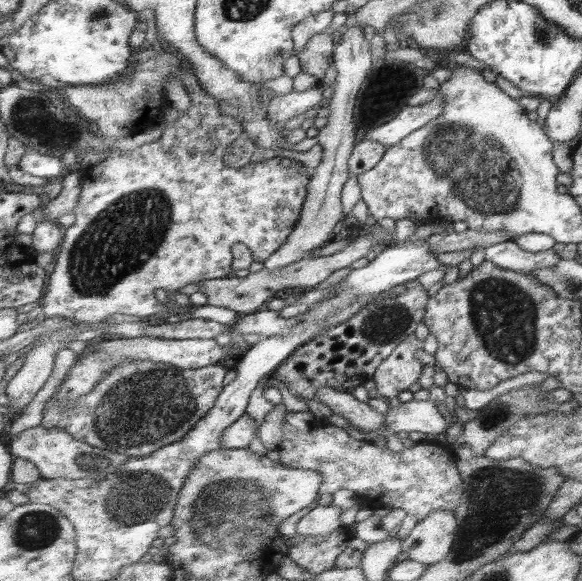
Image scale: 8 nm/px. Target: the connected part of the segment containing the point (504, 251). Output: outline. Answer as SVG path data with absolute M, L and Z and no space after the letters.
M512 240L486 248L484 259L506 269L530 274L540 268L554 267L560 256L553 250L532 254Z

